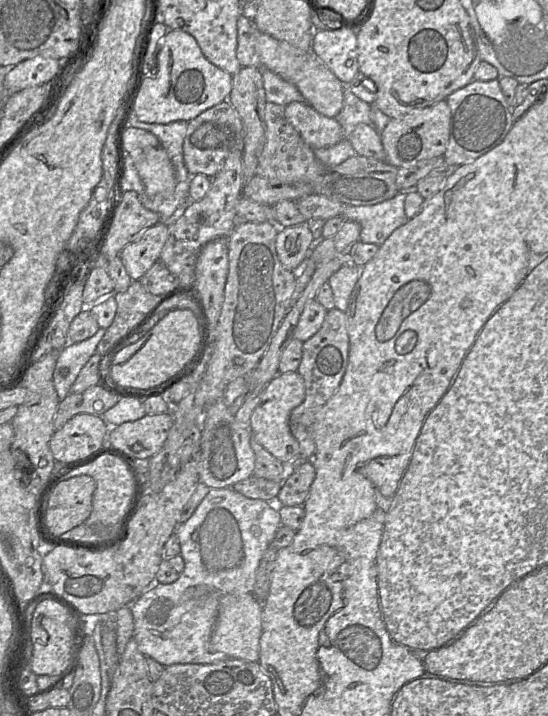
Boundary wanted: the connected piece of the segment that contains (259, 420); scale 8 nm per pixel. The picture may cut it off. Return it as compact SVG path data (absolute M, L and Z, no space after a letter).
M288 372L283 374L277 374L269 383L264 387L261 393L260 401L255 407L249 420L249 429L252 436L264 449L271 453L274 457L280 460L282 463L294 462L294 461L306 461L300 460L300 447L296 438L292 435L289 418L292 410L299 406L305 398L305 385L302 376L296 372Z

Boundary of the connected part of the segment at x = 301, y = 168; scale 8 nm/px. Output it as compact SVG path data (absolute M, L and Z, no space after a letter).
M266 102L264 125L265 142L258 158L257 176L277 179L282 183L308 183L314 194L353 206L375 205L393 198L400 192L396 184L398 168L385 161L356 154L339 165L324 165L289 123L282 105Z

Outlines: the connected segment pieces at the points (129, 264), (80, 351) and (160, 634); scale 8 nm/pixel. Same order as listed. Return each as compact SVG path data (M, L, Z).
M158 223L142 232L120 252L119 256L132 281L140 280L160 259L168 233L168 224Z
M106 329L98 331L86 340L74 344L66 344L60 351L53 371L53 384L59 400L69 393L80 370L95 353L96 347Z
M226 487L226 488L220 488L220 489L210 489L209 490L208 494L204 497L204 499L202 500L200 505L197 507L197 509L195 510L193 515L186 522L180 523L178 525L178 527L176 528L176 530L175 530L175 534L176 534L176 536L177 536L177 538L179 540L179 544L180 544L180 547L181 547L180 555L182 556L182 558L183 558L183 560L185 562L184 570L182 571L182 573L180 573L178 579L176 581L174 581L173 583L170 583L170 584L154 583L152 587L146 589L130 605L130 610L131 610L131 613L132 613L132 616L133 616L133 624L134 624L133 638L136 640L138 649L143 655L145 655L146 657L149 657L149 658L152 658L152 659L156 660L157 662L159 662L163 666L169 666L169 665L172 665L172 664L187 664L187 663L191 663L191 664L212 664L212 663L215 663L215 662L224 661L226 659L237 659L237 658L229 658L225 653L219 652L219 651L215 651L211 647L210 639L211 639L211 634L212 634L212 631L213 631L213 628L214 628L214 624L215 624L216 619L217 619L219 605L220 605L220 602L221 602L222 598L224 596L226 596L226 595L253 593L253 589L254 589L254 585L255 585L255 578L256 578L256 571L258 569L260 560L263 557L263 555L264 555L265 551L267 550L267 548L269 547L269 545L274 540L274 538L276 536L276 533L277 533L279 527L281 526L281 519L280 519L280 515L279 515L279 508L280 507L281 506L277 506L273 502L268 502L268 501L261 500L261 499L248 498L248 497L242 495L241 493L237 492L236 490L234 490L232 487Z

